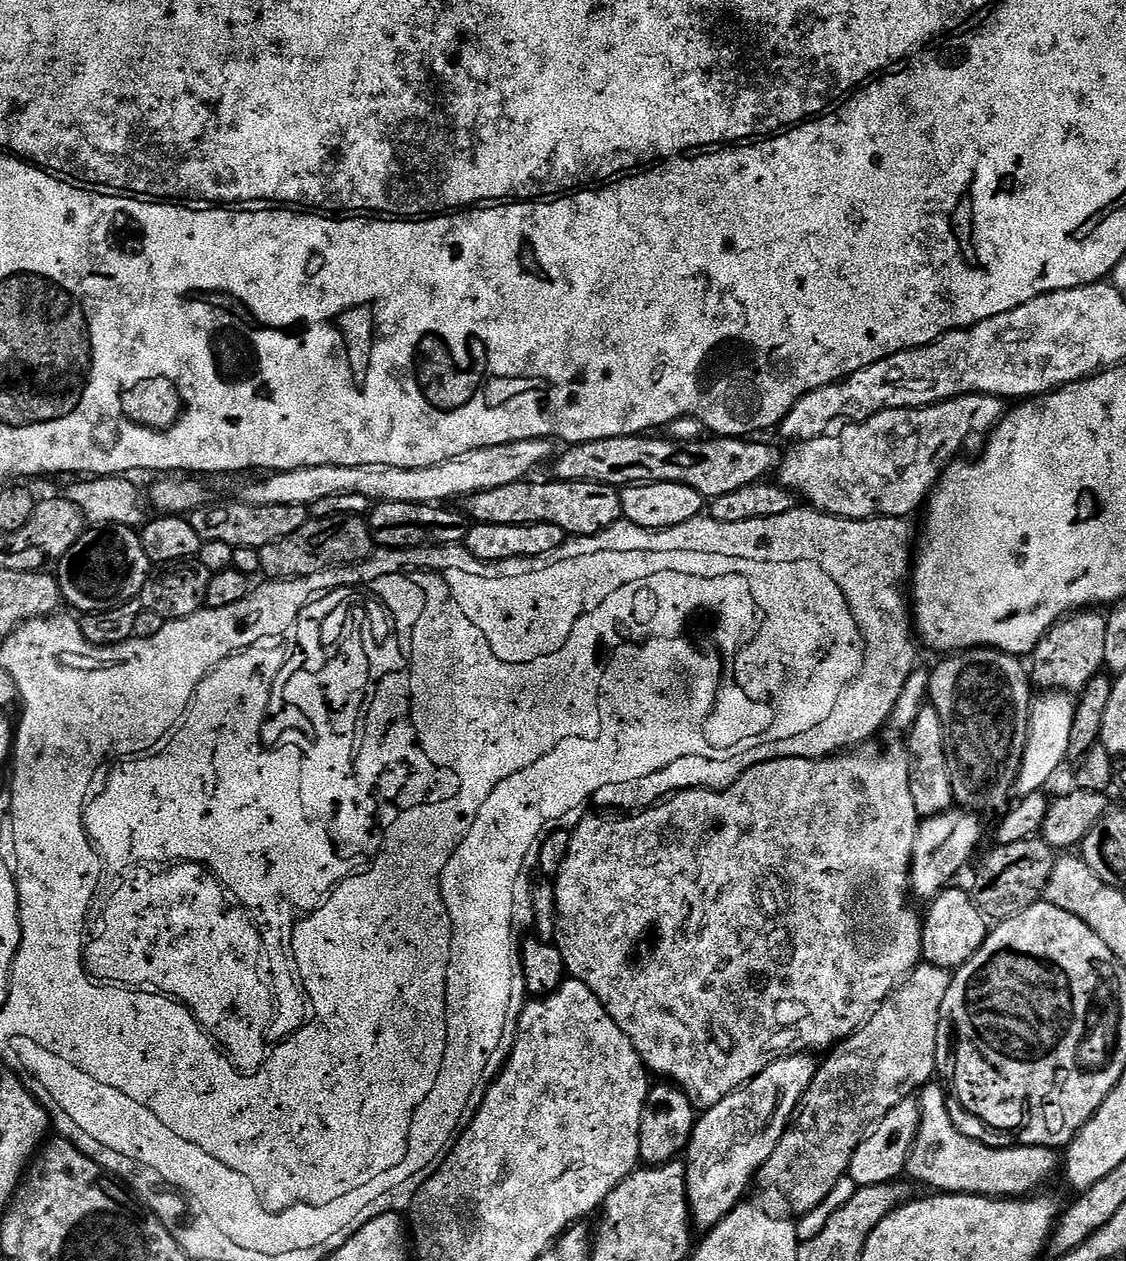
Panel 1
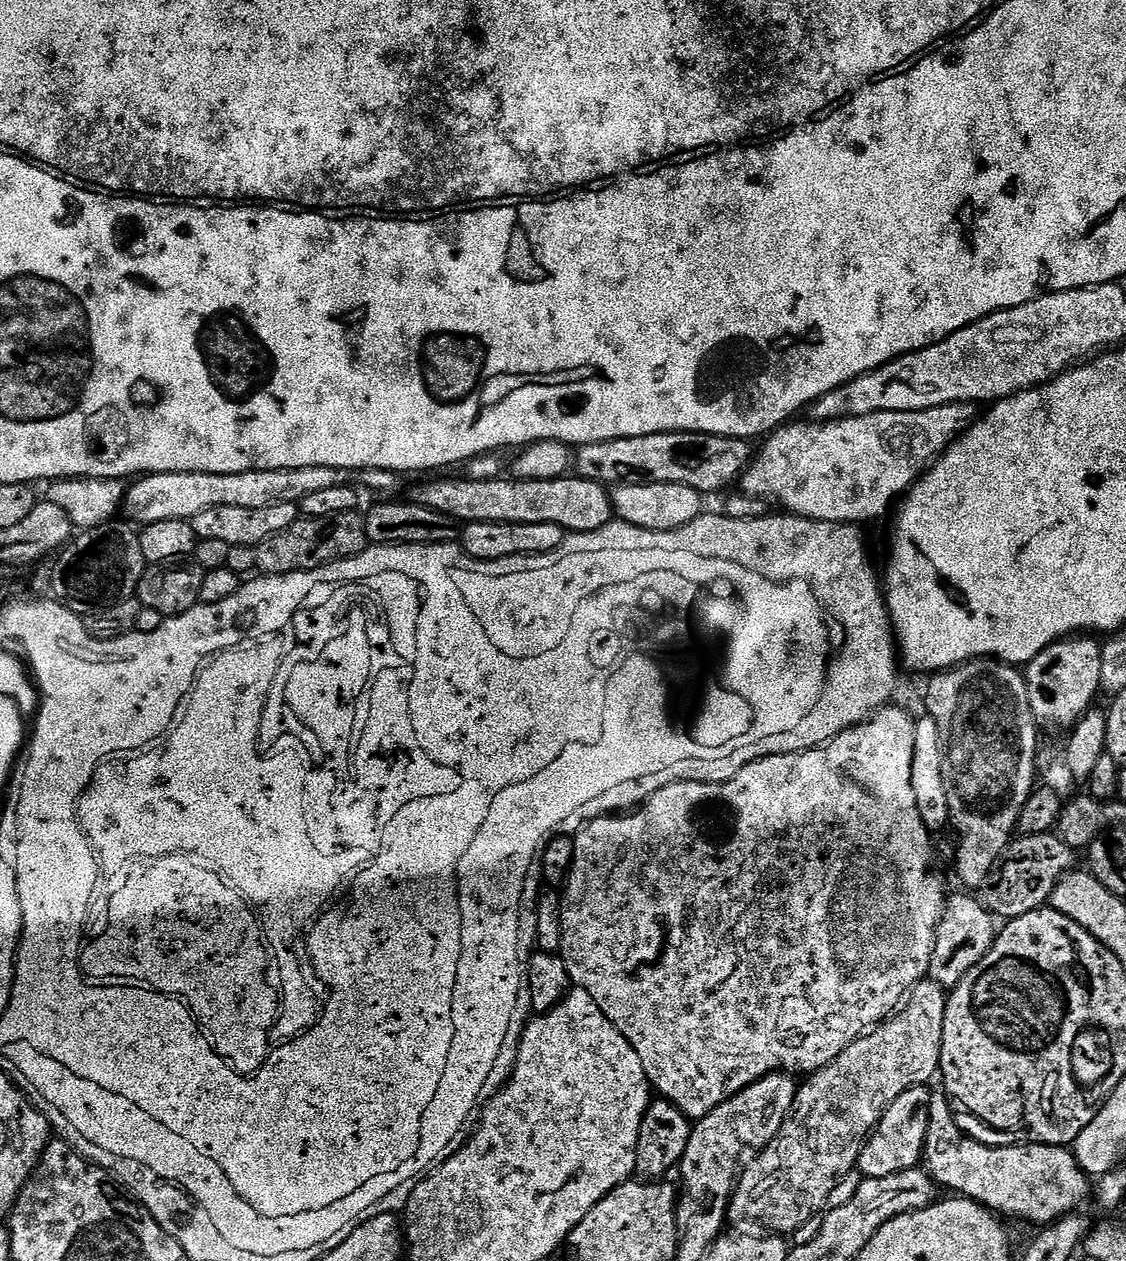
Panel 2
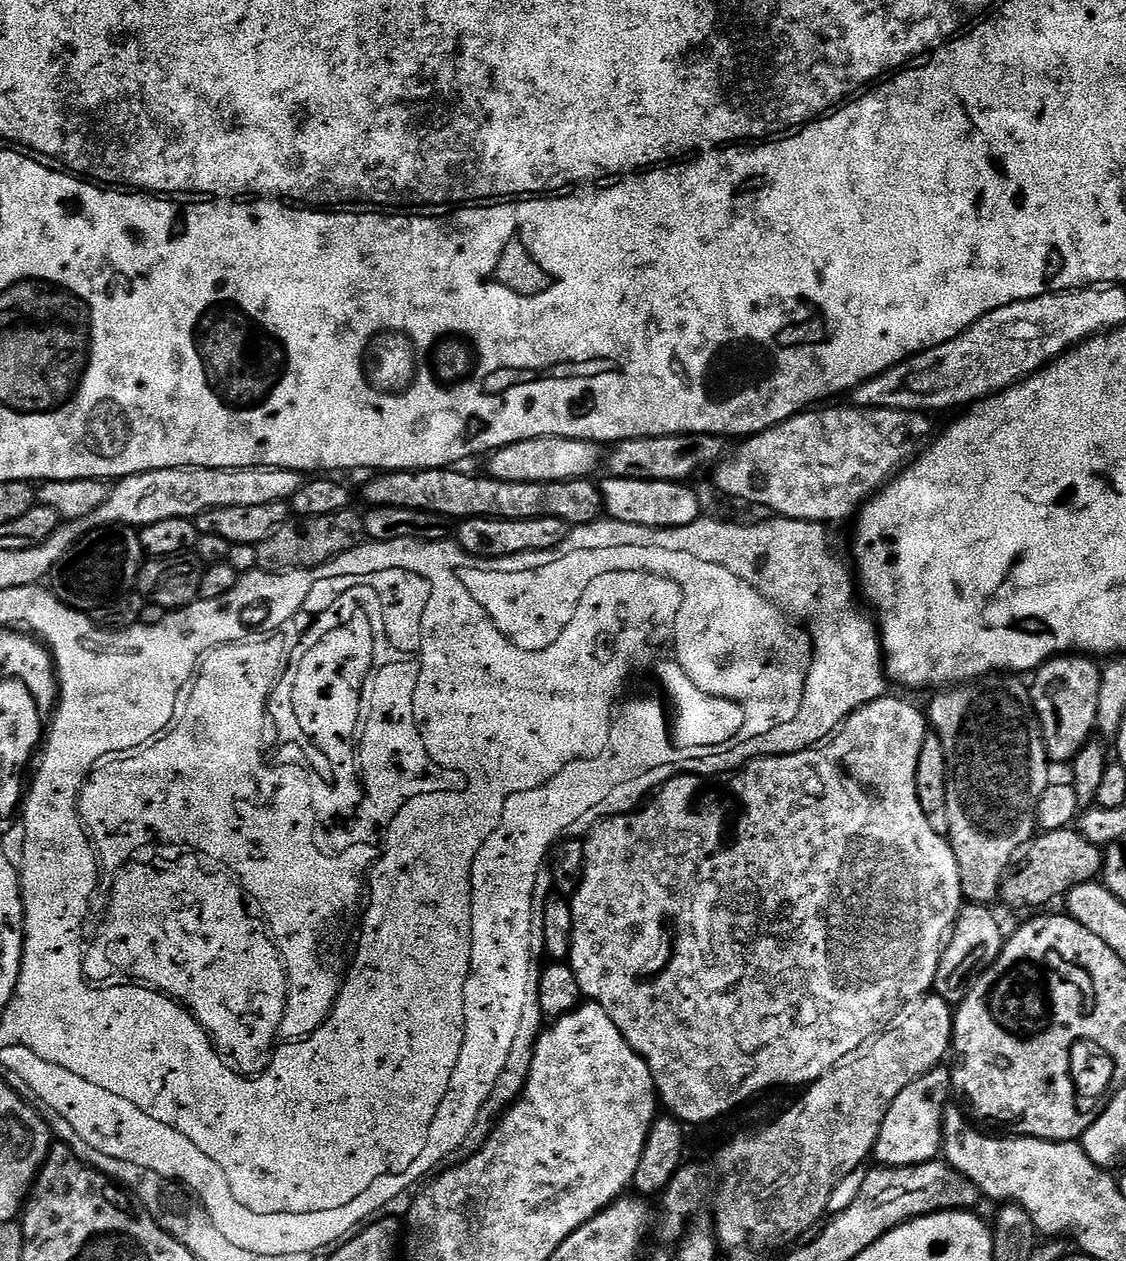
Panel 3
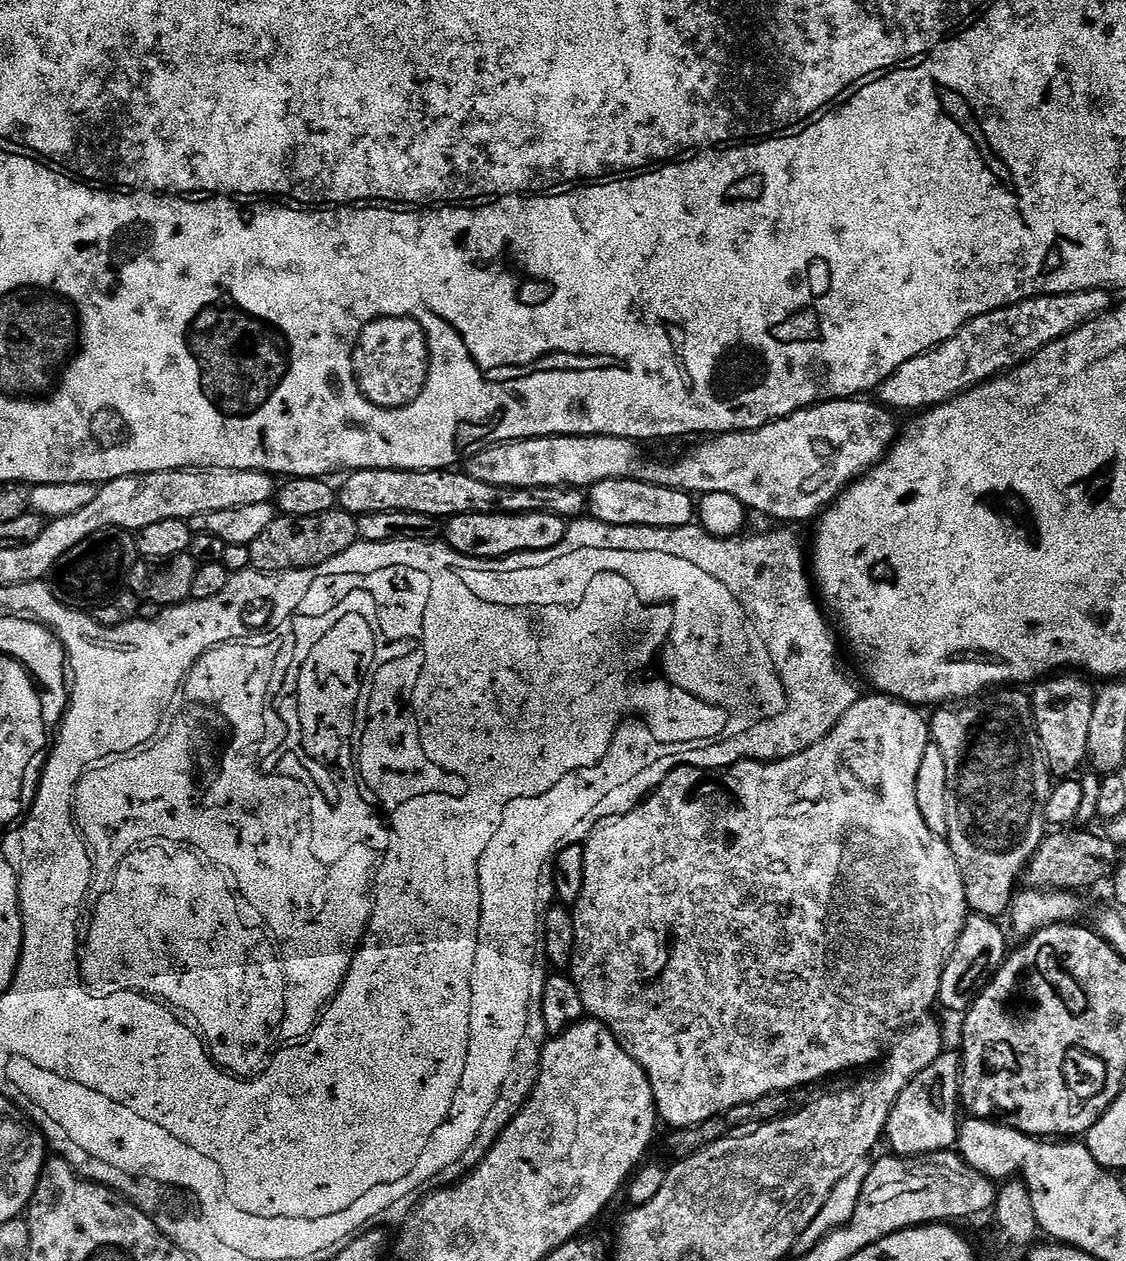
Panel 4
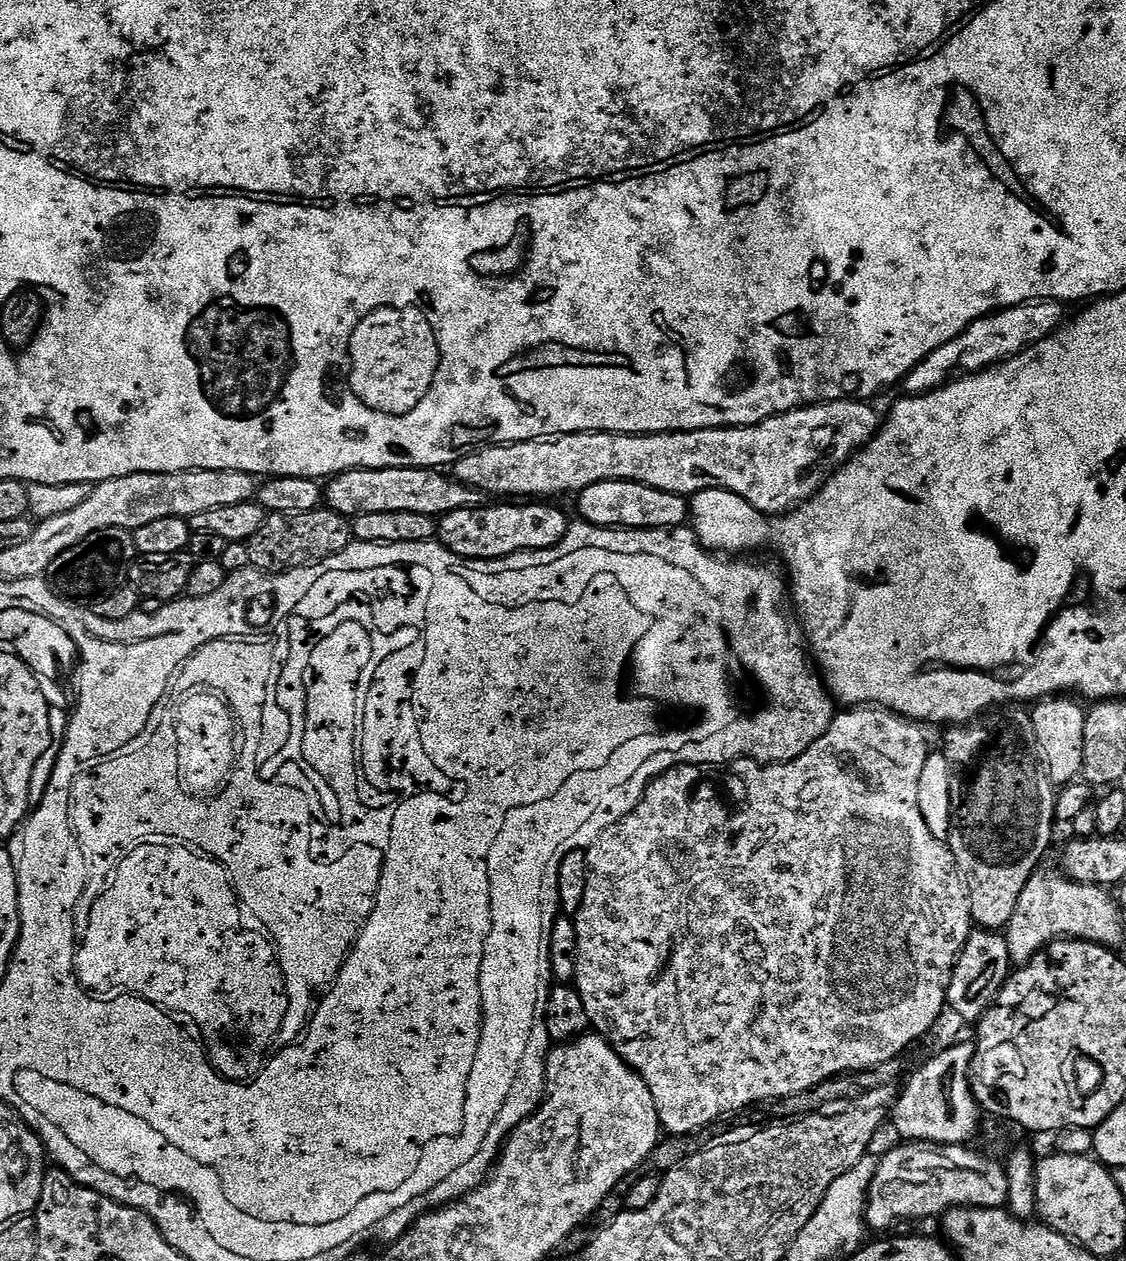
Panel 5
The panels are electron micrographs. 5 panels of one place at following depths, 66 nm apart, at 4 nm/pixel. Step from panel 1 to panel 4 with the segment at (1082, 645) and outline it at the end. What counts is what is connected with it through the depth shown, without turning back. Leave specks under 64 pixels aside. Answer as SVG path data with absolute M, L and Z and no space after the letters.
M1053 674L1037 683L1031 689L1032 713L1036 719L1036 729L1040 745L1044 751L1044 760L1048 763L1048 771L1056 778L1072 778L1080 767L1085 767L1088 759L1088 743L1090 742L1090 721L1094 715L1094 702L1097 689L1087 684L1089 681L1080 674Z

